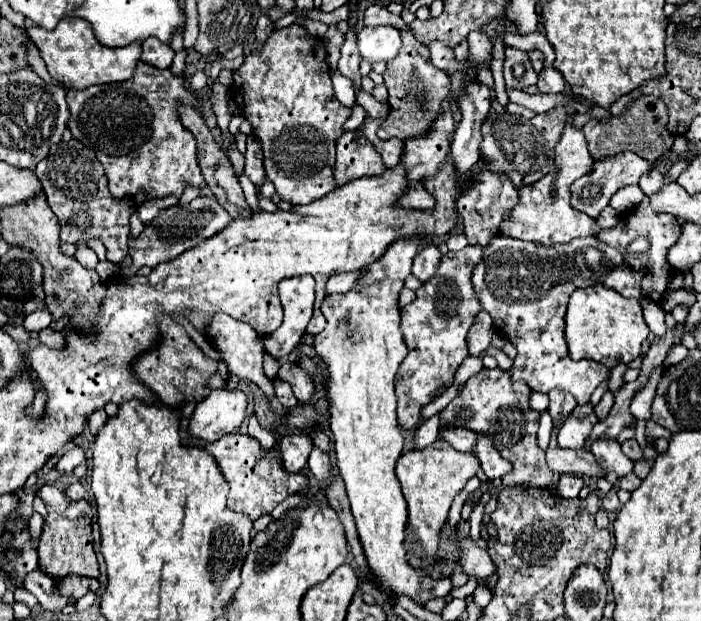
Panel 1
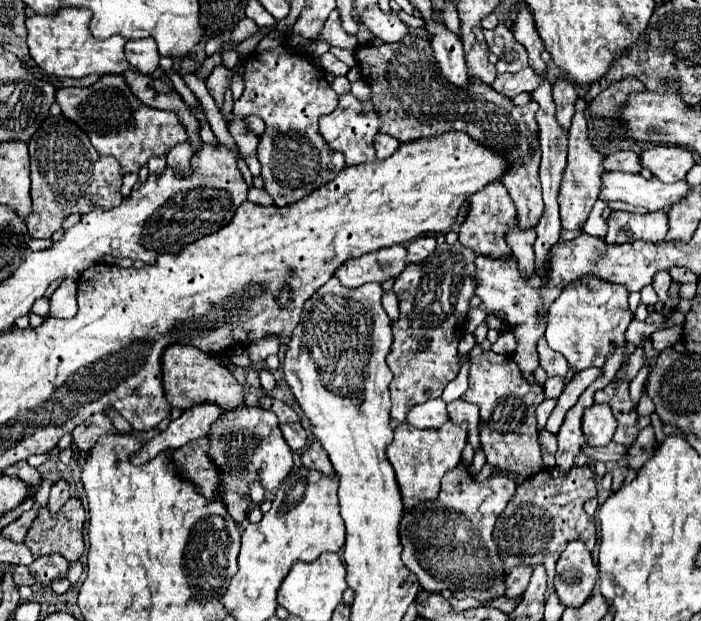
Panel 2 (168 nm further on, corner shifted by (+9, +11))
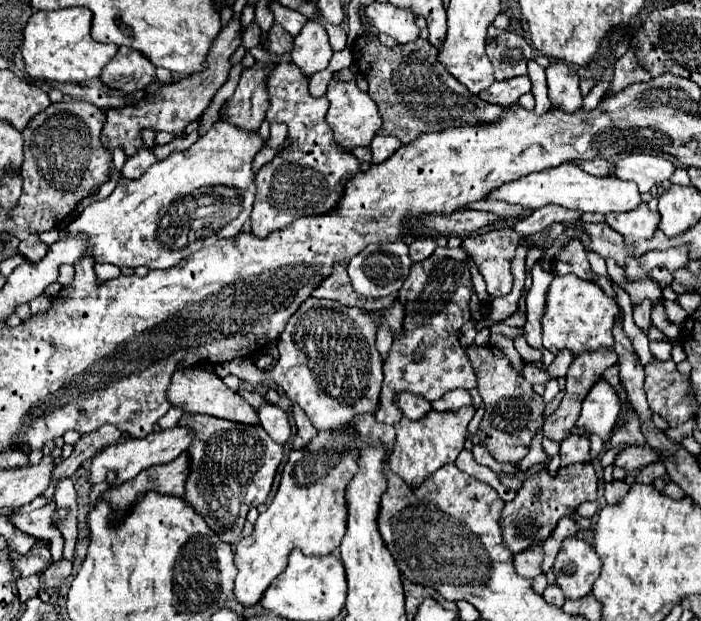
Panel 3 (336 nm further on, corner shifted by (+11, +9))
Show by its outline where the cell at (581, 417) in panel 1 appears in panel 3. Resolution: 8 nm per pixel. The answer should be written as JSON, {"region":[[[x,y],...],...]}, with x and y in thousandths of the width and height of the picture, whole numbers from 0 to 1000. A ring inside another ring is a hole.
{"region":[[[812,699],[800,709],[800,750],[812,750],[820,744],[840,744],[840,705]]]}

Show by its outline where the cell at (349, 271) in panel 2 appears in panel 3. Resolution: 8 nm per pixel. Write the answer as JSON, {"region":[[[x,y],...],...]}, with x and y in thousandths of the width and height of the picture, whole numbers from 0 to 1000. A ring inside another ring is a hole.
{"region":[[[555,390],[555,393],[526,393],[509,415],[501,415],[495,425],[495,438],[504,457],[504,467],[518,473],[518,477],[555,477],[566,473],[583,441],[586,432],[586,415],[583,415],[583,399],[578,390]]]}

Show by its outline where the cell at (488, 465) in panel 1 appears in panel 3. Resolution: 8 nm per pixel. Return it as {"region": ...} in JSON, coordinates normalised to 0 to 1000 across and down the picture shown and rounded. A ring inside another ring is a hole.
{"region":[[[643,628],[641,634],[635,634],[635,641],[626,641],[623,647],[615,647],[615,651],[618,651],[618,660],[623,663],[646,663],[660,654],[672,654],[672,647],[675,644],[666,628]]]}

